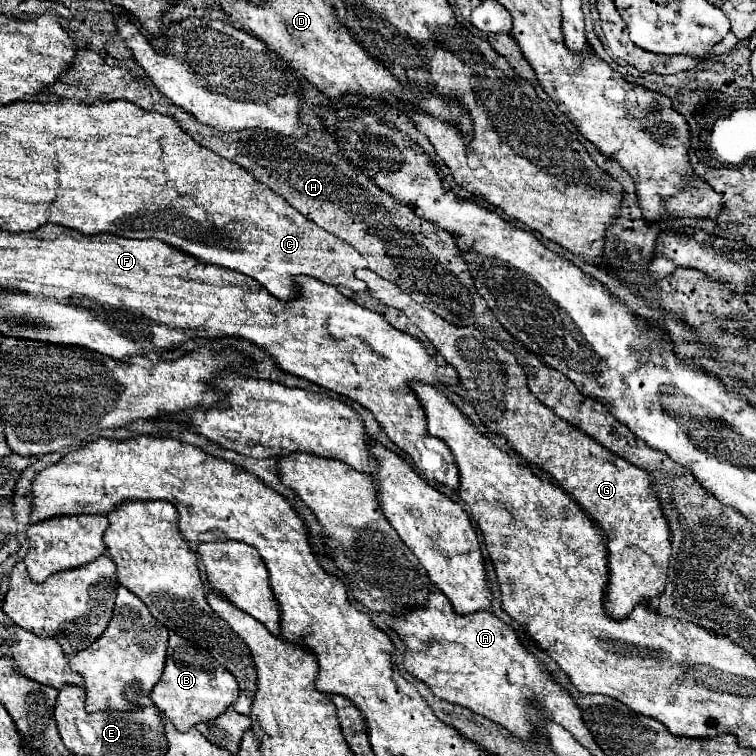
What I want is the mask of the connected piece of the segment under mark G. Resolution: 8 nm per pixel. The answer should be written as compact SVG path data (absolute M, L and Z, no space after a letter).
M357 269L355 277L367 283L367 291L381 305L403 311L419 327L445 361L457 371L461 387L471 397L479 419L489 433L507 439L509 447L523 461L545 471L551 481L569 493L575 503L599 525L607 537L607 595L603 609L613 619L625 619L635 605L657 597L665 589L667 563L671 555L669 527L661 513L657 495L651 491L651 475L627 463L615 453L603 449L583 431L559 419L553 411L537 401L527 389L527 377L515 355L497 341L487 339L475 327L455 327L417 305L397 285L385 281L371 269Z

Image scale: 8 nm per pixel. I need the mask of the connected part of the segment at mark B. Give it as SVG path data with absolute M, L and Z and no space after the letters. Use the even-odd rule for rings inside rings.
M175 633L169 637L165 669L163 669L159 683L151 691L151 701L155 703L155 707L179 731L187 731L201 721L211 721L211 719L219 717L239 697L239 685L223 665L219 665L209 653L205 659L203 651L197 653L197 651L185 649L185 647L187 647L187 641L183 637L175 635ZM181 651L191 651L191 653L181 653ZM189 655L193 655L193 657L189 657Z

